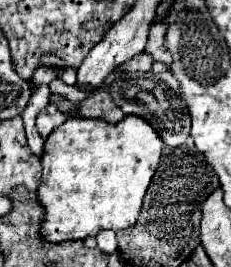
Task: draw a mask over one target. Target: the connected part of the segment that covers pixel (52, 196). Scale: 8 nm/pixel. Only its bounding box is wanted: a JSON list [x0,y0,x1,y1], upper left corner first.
[37,116,163,242]

